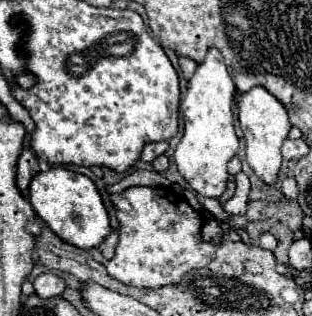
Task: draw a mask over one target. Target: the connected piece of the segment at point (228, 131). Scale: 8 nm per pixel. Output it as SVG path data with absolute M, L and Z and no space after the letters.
M209 49L205 61L197 67L189 81L187 95L181 99L183 113L183 137L175 149L175 165L183 179L203 197L221 197L227 187L227 163L239 151L239 139L233 127L233 97L235 83L227 73L223 55L217 49Z

